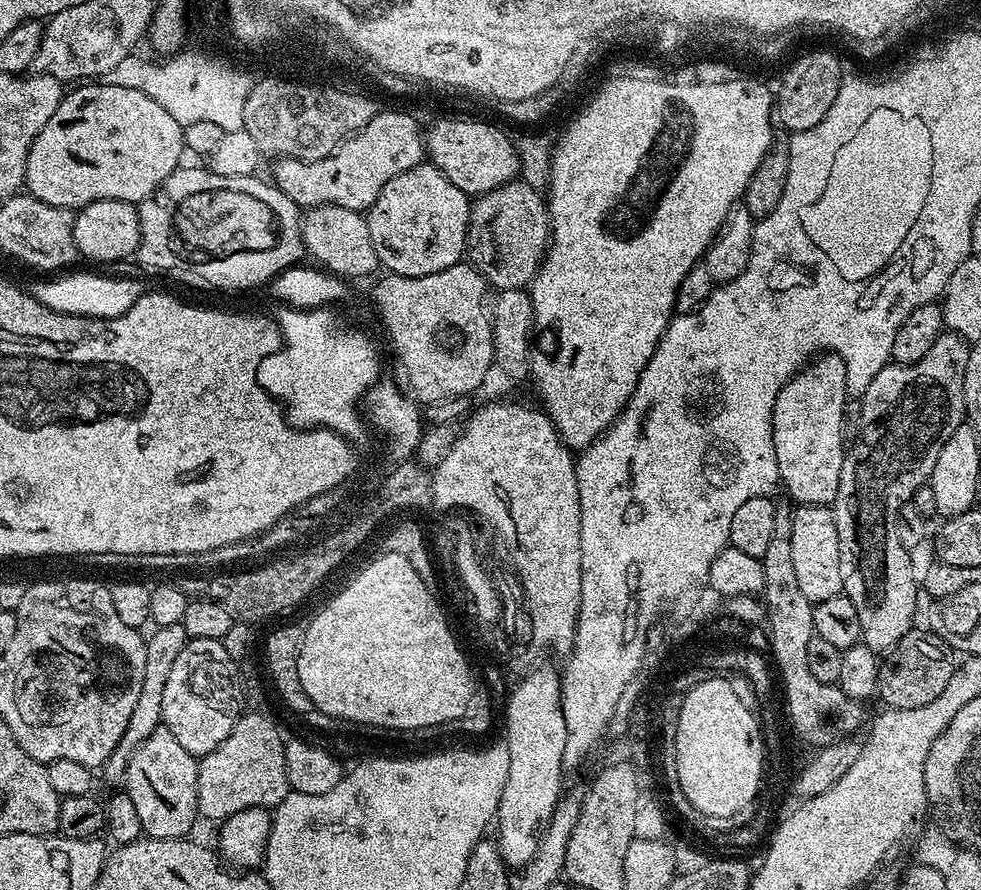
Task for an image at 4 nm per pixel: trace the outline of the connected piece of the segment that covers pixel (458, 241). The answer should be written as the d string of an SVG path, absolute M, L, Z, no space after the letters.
M425 162L390 178L382 194L367 209L370 242L374 242L376 259L389 273L397 276L438 274L465 259L468 247L470 197L442 170Z

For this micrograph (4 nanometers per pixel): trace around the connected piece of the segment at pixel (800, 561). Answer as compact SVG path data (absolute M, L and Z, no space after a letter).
M806 504L791 513L790 551L794 557L794 571L802 594L812 605L826 602L844 591L844 562L838 542L838 526L834 522L831 507L823 504Z

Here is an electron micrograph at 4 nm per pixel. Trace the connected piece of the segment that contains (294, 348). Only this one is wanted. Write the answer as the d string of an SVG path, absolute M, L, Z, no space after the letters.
M283 304L277 305L276 308L274 319L279 326L281 347L259 363L256 381L268 395L283 406L288 423L296 428L326 428L338 433L354 446L366 444L370 437L362 432L356 420L354 400L362 384L368 384L376 372L376 358L370 344L360 334L344 328L336 320L335 309L323 307L303 310Z

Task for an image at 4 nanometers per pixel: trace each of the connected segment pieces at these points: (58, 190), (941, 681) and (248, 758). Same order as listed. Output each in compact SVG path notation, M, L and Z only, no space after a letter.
M84 82L73 88L76 89L73 92L71 89L65 95L58 106L58 110L54 110L54 114L50 114L50 122L46 122L46 126L42 126L38 138L34 138L34 142L30 146L26 178L24 179L24 188L27 195L38 198L50 206L62 206L63 208L73 210L79 210L90 202L98 202L99 200L125 200L131 204L136 204L139 201L145 200L147 196L152 195L165 178L181 167L182 160L180 160L180 155L185 155L186 152L184 129L178 121L170 118L170 113L162 110L162 106L158 106L158 102L154 102L154 98L150 98L138 90L126 90L126 86L106 86L99 82Z
M919 630L907 632L893 648L889 648L883 659L880 660L880 677L878 678L878 696L884 699L883 702L890 708L901 708L902 710L914 710L914 706L926 706L926 702L934 702L942 690L946 690L946 685L950 683L954 660L953 653L947 644L938 636L925 634L923 636Z
M248 710L236 721L234 730L210 754L199 757L198 760L198 812L208 820L223 822L234 814L244 812L248 808L275 809L289 794L288 770L286 766L286 736L280 733L280 728L264 712Z

